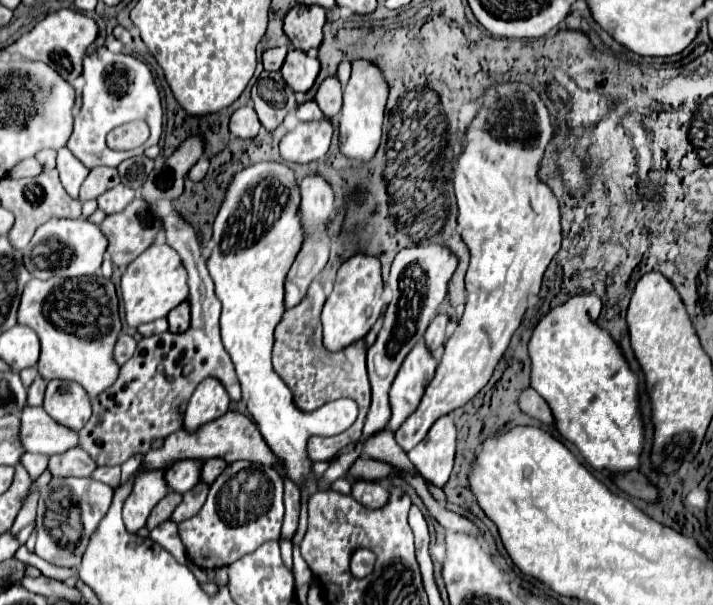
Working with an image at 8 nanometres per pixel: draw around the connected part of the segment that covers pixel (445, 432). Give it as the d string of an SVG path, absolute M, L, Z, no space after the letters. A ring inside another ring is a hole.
M448 413L430 427L426 439L422 439L412 451L408 451L408 457L426 481L442 487L452 473L454 453L456 425L452 415Z

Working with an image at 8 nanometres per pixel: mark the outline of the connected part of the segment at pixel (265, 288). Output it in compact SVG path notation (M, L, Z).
M256 163L240 171L230 183L220 213L216 215L212 227L214 249L206 267L216 285L216 297L222 303L222 343L230 353L242 385L242 401L248 405L268 447L282 459L288 477L298 485L306 479L312 495L318 479L310 475L306 441L312 435L342 433L342 409L352 409L352 399L330 401L316 413L302 413L294 405L290 389L278 379L270 363L272 333L284 313L284 279L302 245L298 205L300 191L286 165Z

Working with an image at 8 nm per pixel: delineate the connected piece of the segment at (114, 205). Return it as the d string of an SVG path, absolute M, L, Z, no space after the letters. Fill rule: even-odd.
M116 185L112 187L112 191L106 191L104 195L98 197L98 207L110 215L110 213L120 213L132 199L134 199L134 189L126 187L126 185Z

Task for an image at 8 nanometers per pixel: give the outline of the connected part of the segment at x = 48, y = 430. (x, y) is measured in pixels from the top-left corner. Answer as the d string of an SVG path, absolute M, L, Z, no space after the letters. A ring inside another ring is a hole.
M26 405L20 413L20 443L30 453L64 453L78 445L78 435L54 419L42 407Z

